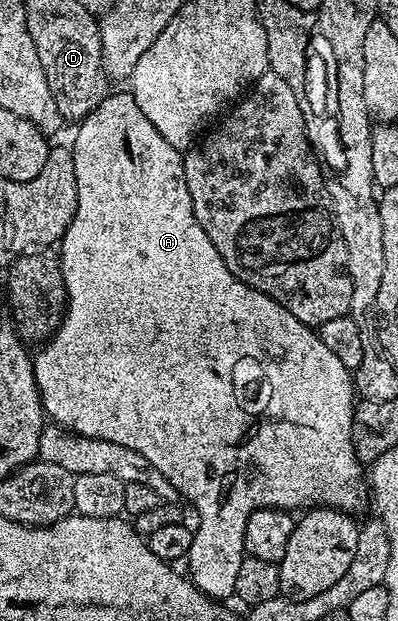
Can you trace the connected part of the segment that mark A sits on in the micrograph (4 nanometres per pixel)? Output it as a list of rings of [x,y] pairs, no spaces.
[[[107,94],[100,105],[96,105],[96,109],[92,109],[92,113],[77,124],[78,132],[74,135],[72,150],[78,204],[72,225],[68,225],[60,240],[60,262],[68,300],[66,316],[62,318],[58,330],[45,345],[39,346],[42,348],[34,355],[36,385],[40,389],[43,412],[49,418],[51,415],[54,418],[51,420],[57,426],[65,427],[76,435],[116,441],[116,445],[136,449],[136,453],[148,457],[148,461],[152,461],[152,465],[156,465],[156,469],[160,469],[160,473],[164,473],[164,477],[176,485],[183,500],[187,499],[198,510],[198,527],[193,528],[192,549],[184,560],[185,566],[190,566],[188,578],[208,598],[226,601],[234,595],[236,573],[246,555],[244,529],[248,525],[248,517],[252,517],[256,509],[337,507],[347,513],[358,513],[361,509],[362,498],[368,495],[368,487],[364,482],[364,464],[358,458],[352,441],[356,406],[354,380],[344,361],[340,361],[340,357],[336,357],[336,353],[332,353],[332,349],[320,341],[315,328],[296,321],[296,317],[292,317],[284,305],[244,285],[244,281],[236,278],[232,269],[224,265],[224,257],[216,253],[216,245],[212,245],[208,233],[204,233],[204,229],[200,229],[200,221],[196,221],[192,193],[188,193],[188,185],[184,181],[183,152],[168,145],[168,141],[156,133],[156,125],[152,125],[152,121],[140,113],[140,105],[136,105],[133,94],[125,94]]]

